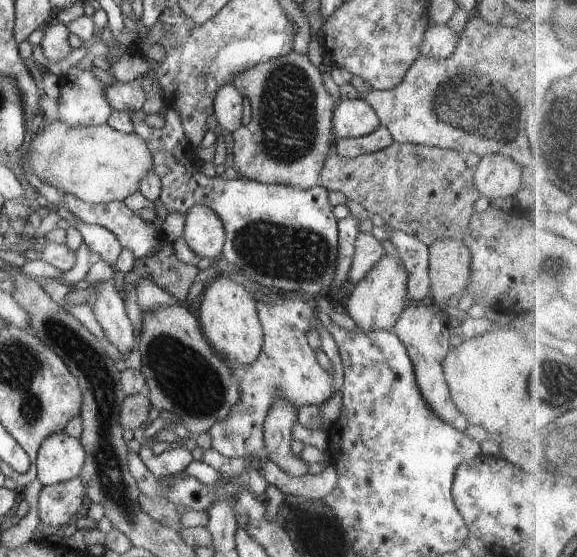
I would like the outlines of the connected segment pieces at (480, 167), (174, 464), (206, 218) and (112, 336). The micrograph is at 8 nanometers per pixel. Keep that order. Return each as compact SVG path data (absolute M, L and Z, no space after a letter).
M483 156L473 171L475 187L492 203L507 205L520 190L522 167L511 158Z
M145 442L139 452L139 457L145 467L157 477L164 477L166 474L175 475L182 472L193 461L192 453L186 448L185 443L182 447L170 448L154 454L152 443Z
M196 205L185 216L183 237L194 254L217 260L223 251L226 233L220 217L212 209Z
M113 278L107 280L105 283L97 285L97 296L94 298L94 304L92 304L91 308L93 309L96 320L104 331L105 343L110 343L112 346L116 346L120 351L120 354L124 354L127 358L135 356L133 326L124 309L123 294L119 294L118 290L114 287Z

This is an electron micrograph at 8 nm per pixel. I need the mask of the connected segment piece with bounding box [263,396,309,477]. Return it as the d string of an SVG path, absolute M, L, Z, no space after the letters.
M275 397L271 409L263 424L265 442L264 458L277 464L278 469L293 477L308 473L309 464L290 449L292 426L297 421L298 409L295 409L284 397Z

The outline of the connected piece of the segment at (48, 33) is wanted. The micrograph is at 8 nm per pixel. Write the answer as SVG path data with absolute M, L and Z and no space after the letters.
M50 20L43 28L43 39L40 46L43 53L51 62L61 61L68 58L73 46L69 42L71 32L66 25Z

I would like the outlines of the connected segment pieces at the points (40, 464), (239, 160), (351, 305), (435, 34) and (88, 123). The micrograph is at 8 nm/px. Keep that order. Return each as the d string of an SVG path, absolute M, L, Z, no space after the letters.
M66 430L48 435L37 450L37 479L42 486L79 476L85 461L82 443Z
M293 48L288 51L285 55L278 58L273 58L272 60L267 60L266 62L257 64L244 72L239 72L234 78L233 82L230 84L234 85L243 96L247 96L251 101L251 120L247 126L241 126L238 130L232 133L234 139L234 146L232 146L232 156L235 162L234 167L242 173L242 179L255 180L263 183L276 183L279 185L288 185L291 187L298 187L301 189L312 188L319 184L319 174L322 170L324 161L327 159L328 150L330 150L330 138L332 138L332 117L333 110L338 102L334 102L333 98L337 95L331 95L324 85L324 80L322 79L322 74L320 70L316 67L316 64L308 59L308 55L300 54L296 52Z
M386 253L354 286L346 302L347 313L357 324L357 330L364 333L376 329L390 330L408 305L408 281L402 261L396 255Z
M430 23L424 31L419 56L429 59L444 60L456 48L460 33L456 34L449 26Z
M74 66L60 79L60 94L57 100L58 119L69 127L97 127L107 124L112 114L112 105L105 96L104 85L91 71Z

